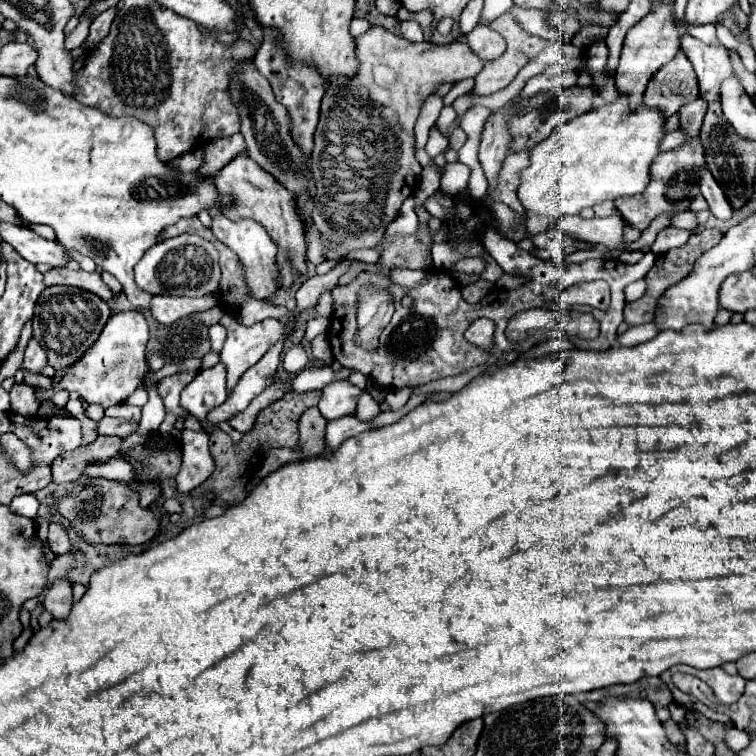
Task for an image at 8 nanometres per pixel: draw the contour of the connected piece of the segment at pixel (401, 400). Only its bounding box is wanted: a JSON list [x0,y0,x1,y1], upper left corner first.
[385,385,415,411]

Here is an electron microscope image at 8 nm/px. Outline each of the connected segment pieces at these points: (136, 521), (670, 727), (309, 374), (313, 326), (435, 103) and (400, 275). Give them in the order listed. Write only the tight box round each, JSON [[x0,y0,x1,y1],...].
[[57,477,161,545],[665,721,685,745],[293,367,353,391],[305,317,329,341],[415,95,443,147],[391,267,429,287]]

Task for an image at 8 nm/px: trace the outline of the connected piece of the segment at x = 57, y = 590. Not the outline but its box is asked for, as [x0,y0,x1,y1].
[43,579,73,617]

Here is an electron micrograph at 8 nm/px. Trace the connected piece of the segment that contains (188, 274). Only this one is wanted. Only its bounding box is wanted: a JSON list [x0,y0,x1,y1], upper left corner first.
[135,235,219,297]

